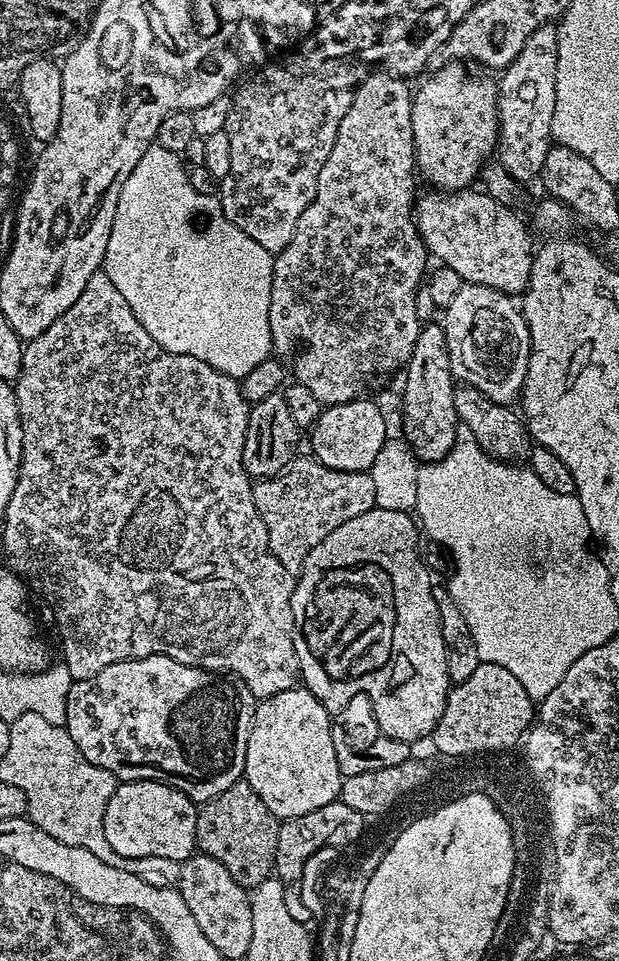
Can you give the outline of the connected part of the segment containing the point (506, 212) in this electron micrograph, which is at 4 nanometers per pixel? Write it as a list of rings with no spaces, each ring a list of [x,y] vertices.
[[[428,190],[417,199],[414,211],[416,229],[429,253],[435,259],[437,256],[443,267],[456,271],[465,284],[490,286],[509,294],[523,293],[528,287],[533,233],[509,205],[490,198],[483,190]]]

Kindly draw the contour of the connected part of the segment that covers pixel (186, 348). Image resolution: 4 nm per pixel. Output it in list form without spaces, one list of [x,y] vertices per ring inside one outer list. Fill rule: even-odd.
[[[155,146],[148,148],[146,154],[142,154],[142,162],[134,166],[130,178],[122,186],[122,194],[118,194],[118,210],[114,214],[114,226],[110,230],[110,242],[106,242],[106,254],[102,271],[108,275],[110,282],[118,286],[122,298],[130,302],[130,310],[142,322],[142,326],[167,352],[193,356],[218,370],[227,376],[243,378],[258,366],[258,362],[269,359],[273,355],[272,339],[270,338],[270,290],[272,289],[272,261],[273,253],[262,250],[254,238],[246,238],[238,226],[234,226],[226,218],[219,199],[209,193],[199,193],[188,181],[188,171],[185,161],[179,155],[170,150],[162,150]]]

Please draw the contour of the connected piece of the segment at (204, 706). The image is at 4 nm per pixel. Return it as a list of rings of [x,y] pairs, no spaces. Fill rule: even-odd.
[[[157,654],[137,660],[114,662],[114,666],[106,666],[106,670],[98,670],[98,674],[94,674],[94,678],[73,680],[70,694],[66,698],[66,718],[63,725],[67,728],[70,738],[74,738],[74,746],[78,746],[78,750],[82,750],[85,758],[94,762],[94,766],[102,766],[102,770],[110,770],[110,774],[114,774],[117,781],[157,780],[163,784],[169,784],[171,788],[177,788],[179,792],[186,794],[186,798],[190,798],[193,804],[201,806],[242,779],[246,766],[246,746],[250,738],[257,703],[256,696],[250,694],[247,686],[231,675],[210,672],[207,668],[195,668],[169,656]]]

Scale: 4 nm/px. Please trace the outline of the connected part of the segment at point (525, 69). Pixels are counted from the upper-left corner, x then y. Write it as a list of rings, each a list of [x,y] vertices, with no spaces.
[[[555,23],[544,24],[538,30],[534,30],[534,34],[526,40],[526,46],[522,46],[522,50],[518,50],[518,58],[514,58],[514,62],[510,62],[508,68],[503,69],[498,76],[498,87],[496,89],[496,97],[498,98],[498,116],[500,118],[500,137],[496,139],[495,155],[503,168],[515,180],[521,182],[535,181],[539,177],[542,170],[542,162],[546,162],[546,154],[554,147],[552,139],[552,123],[554,122],[554,102],[556,101],[556,91],[558,90],[558,34],[556,33],[557,25]]]

